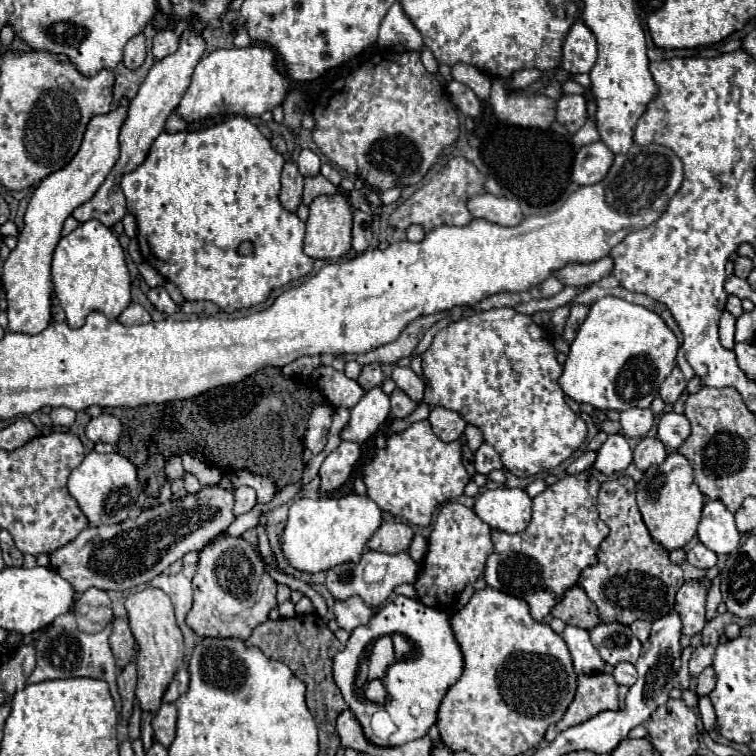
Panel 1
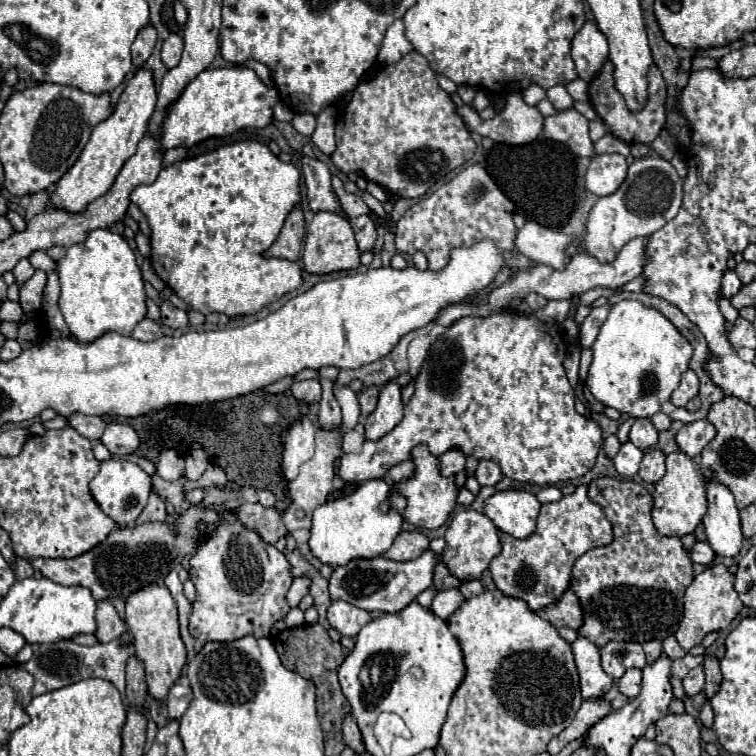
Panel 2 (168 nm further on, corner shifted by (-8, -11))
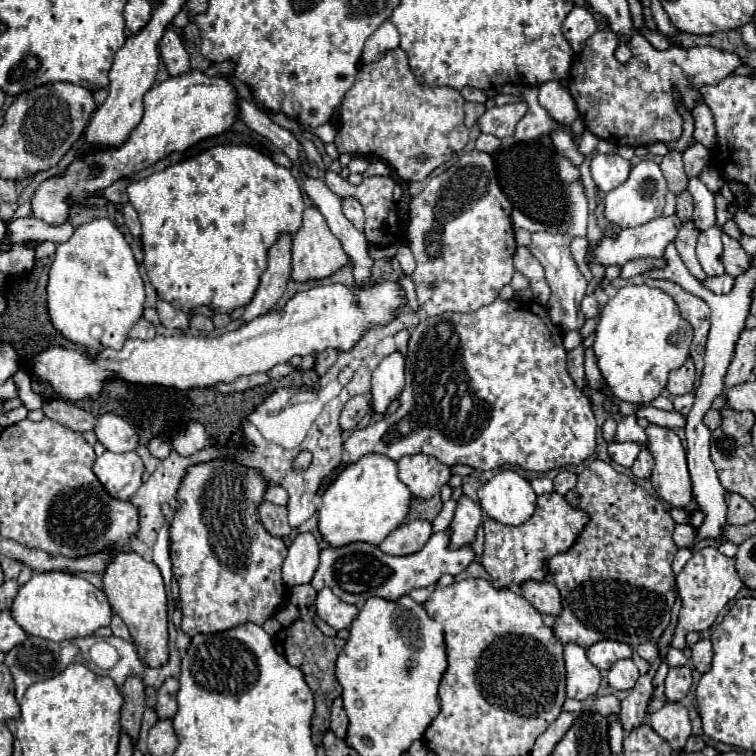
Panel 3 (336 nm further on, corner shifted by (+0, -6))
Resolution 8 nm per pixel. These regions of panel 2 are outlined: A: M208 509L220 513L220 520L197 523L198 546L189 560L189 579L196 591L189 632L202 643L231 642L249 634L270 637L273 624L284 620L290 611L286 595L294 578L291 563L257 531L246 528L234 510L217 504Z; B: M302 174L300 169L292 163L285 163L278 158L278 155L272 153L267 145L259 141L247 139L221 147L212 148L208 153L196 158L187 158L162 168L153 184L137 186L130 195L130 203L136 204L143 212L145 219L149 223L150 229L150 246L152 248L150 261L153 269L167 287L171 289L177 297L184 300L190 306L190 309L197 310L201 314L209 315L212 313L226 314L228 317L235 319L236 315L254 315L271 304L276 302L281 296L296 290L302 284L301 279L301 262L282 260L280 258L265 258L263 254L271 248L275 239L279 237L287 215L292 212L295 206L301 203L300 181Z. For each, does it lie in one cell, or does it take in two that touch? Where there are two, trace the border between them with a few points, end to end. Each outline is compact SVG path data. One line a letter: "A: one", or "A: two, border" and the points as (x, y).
A: one
B: one

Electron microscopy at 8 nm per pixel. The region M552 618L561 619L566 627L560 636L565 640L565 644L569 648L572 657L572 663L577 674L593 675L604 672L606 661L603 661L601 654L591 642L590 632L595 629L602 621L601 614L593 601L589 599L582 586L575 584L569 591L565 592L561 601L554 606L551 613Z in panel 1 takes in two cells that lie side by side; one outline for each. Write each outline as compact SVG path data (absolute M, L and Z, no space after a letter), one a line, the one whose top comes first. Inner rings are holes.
M578 584L565 592L561 601L554 606L551 617L561 619L566 625L581 627L590 632L600 623L604 623L597 606Z
M566 625L560 636L569 648L577 674L593 675L604 672L606 661L603 661L601 654L591 642L590 631Z

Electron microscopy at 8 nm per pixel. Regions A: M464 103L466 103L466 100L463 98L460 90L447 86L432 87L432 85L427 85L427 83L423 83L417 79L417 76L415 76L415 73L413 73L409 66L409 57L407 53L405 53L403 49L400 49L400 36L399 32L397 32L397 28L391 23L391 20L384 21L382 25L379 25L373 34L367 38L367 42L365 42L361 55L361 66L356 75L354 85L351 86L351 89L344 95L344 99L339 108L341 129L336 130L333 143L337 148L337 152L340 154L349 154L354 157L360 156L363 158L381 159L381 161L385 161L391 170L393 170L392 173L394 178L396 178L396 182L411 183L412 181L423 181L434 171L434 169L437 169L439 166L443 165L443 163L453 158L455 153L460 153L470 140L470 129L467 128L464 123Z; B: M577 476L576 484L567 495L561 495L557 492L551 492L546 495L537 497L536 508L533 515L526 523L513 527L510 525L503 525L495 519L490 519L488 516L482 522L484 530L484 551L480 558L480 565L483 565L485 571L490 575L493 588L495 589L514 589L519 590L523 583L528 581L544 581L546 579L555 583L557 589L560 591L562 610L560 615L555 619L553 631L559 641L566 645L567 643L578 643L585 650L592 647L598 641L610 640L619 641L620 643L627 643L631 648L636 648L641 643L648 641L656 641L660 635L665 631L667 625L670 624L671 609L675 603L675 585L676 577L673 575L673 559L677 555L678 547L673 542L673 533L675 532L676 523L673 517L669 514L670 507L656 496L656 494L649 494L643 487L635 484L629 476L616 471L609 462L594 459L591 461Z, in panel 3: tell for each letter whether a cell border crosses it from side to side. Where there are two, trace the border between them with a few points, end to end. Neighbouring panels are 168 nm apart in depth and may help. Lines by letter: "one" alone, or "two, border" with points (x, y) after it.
A: two, border (399, 47), (388, 50), (377, 60), (361, 64)
B: two, border (564, 496), (572, 506), (583, 509), (589, 519), (576, 541), (547, 562), (548, 578)

